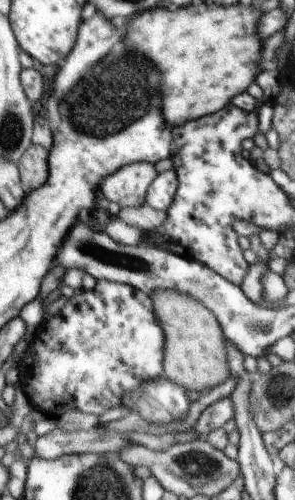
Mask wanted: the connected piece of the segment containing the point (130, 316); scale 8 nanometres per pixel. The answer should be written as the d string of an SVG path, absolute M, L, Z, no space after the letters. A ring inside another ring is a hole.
M97 281L97 285L93 287L91 291L75 293L69 298L69 301L61 307L61 311L59 311L55 317L51 317L51 319L47 319L47 321L45 320L40 324L25 354L25 358L17 365L20 370L19 384L35 411L41 412L41 414L43 410L47 411L47 415L51 415L51 413L59 415L61 412L75 411L75 409L78 409L79 411L83 411L83 413L89 413L89 415L103 415L103 413L109 411L109 409L119 407L123 404L126 397L129 396L131 392L134 392L135 389L139 389L139 386L143 385L143 383L147 383L147 381L151 381L151 379L157 379L157 377L164 375L164 345L165 333L163 333L163 329L161 325L159 325L151 298L146 293L124 283Z

